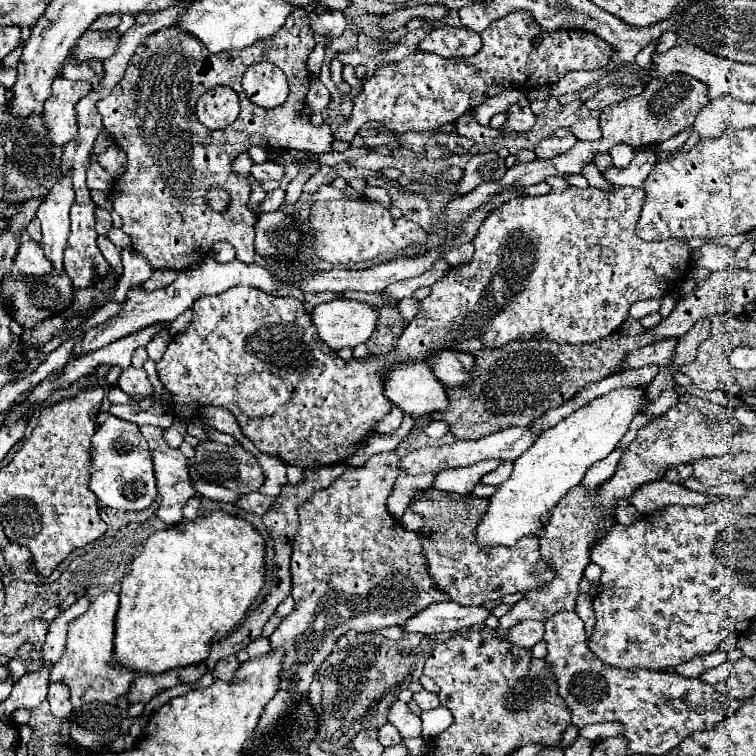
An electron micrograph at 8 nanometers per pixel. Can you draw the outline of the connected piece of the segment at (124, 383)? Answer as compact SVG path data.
M134 366L122 370L122 376L118 378L118 386L128 396L149 396L153 392L146 371Z

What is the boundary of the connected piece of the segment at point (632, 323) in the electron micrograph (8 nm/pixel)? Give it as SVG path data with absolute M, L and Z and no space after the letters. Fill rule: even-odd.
M629 316L624 324L622 324L621 331L624 335L638 336L645 332L645 329L641 326L638 320Z

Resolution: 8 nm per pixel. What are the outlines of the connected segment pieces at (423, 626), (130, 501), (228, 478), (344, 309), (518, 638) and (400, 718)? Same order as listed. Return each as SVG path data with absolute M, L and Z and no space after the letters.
M452 600L438 602L434 606L428 606L410 622L404 624L406 632L420 632L420 634L436 634L436 632L458 632L464 628L470 628L474 624L482 624L486 618L492 616L492 610L484 606L466 608Z
M110 416L104 424L100 424L96 434L92 436L90 474L90 490L96 494L100 504L110 508L144 510L158 496L154 462L146 438L140 434L140 428L134 426L134 422L124 422L116 416Z
M204 440L196 446L196 456L190 460L190 466L196 468L196 472L202 480L224 486L224 488L238 492L238 494L256 492L264 482L264 474L262 474L260 464L242 446L224 446L224 444L212 442L212 440Z
M330 300L318 304L312 312L318 336L332 348L354 348L366 342L378 324L378 310L358 300Z
M524 620L506 632L506 642L532 648L544 638L544 620Z
M394 702L392 708L390 708L390 714L388 714L388 722L392 722L402 738L418 738L422 736L422 722L418 716L414 716L410 712L410 708L404 704L404 702Z

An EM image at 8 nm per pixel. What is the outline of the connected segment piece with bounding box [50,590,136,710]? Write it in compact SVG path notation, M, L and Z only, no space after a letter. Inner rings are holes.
M102 592L90 608L70 622L68 626L68 642L66 650L62 654L62 660L56 662L56 666L50 672L50 682L64 682L70 688L70 702L72 708L78 710L80 706L100 700L100 702L116 702L120 696L126 696L130 690L132 680L136 678L134 670L128 670L124 666L114 666L112 654L114 654L114 628L116 628L116 612L118 612L120 596L116 592Z

